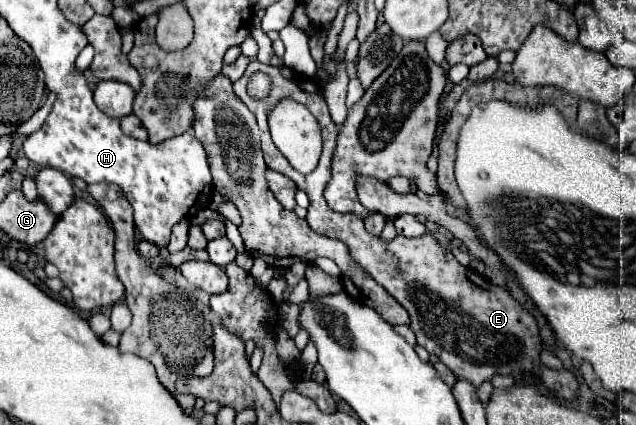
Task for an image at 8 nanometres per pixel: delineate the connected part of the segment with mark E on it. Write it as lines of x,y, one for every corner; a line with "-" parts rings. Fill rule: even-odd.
252,60
240,80
234,82
236,96
250,108
250,112
256,116
262,138
260,148
264,152
264,162
270,170
276,170
296,182
300,190
304,190
310,198
308,206
308,224
318,234
338,238
346,242
350,248
350,254
364,270
374,276
374,280
384,286
410,314
410,328
416,334
416,342
424,346
430,354
438,356
458,378
470,380
474,386
480,386
484,380
492,380
494,374
510,374
520,376
522,372
534,372
540,376
540,380
546,384
548,390
556,392
562,398
574,398
578,390
576,376
566,370
552,370
540,362
540,350
542,350
542,338
538,334
538,324
530,312
526,312
518,300
512,298
512,294
496,284
490,284
484,276
476,274
474,270
462,266
450,250
444,250
444,246
432,238
432,236
418,236
418,238
406,238
396,236
390,242
384,242
380,236
372,236
364,228
364,220
356,214
342,214
330,210
330,206
324,200
324,188
330,182
330,166
332,166
332,154
336,148
336,138
340,128
332,122
328,104
324,100
322,88
312,82
310,76
302,76
300,72
288,68
288,66
266,66
258,60
-
254,72
266,72
272,78
272,92
266,100
252,100
246,94
246,82
248,74
-
292,98
300,104
304,104
320,122
322,126
322,156
314,172
300,174
296,172
290,162
282,156
282,152
274,146
270,132
268,132
268,108
274,108
280,100

